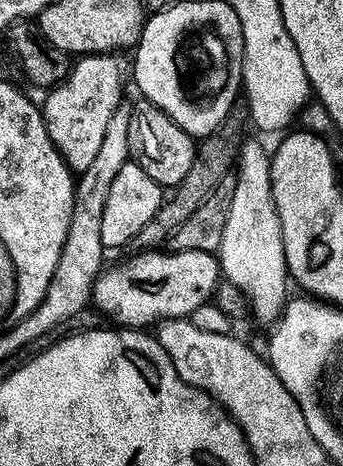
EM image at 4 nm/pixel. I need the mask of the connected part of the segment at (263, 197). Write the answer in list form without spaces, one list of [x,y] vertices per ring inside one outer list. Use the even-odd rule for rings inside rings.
[[[244,139],[233,179],[235,189],[231,195],[229,214],[225,218],[225,234],[221,234],[221,246],[217,253],[219,270],[224,281],[243,292],[250,315],[255,315],[261,323],[271,326],[282,316],[289,299],[289,277],[285,246],[281,238],[281,222],[273,202],[271,156],[268,149],[266,152],[257,141]]]

